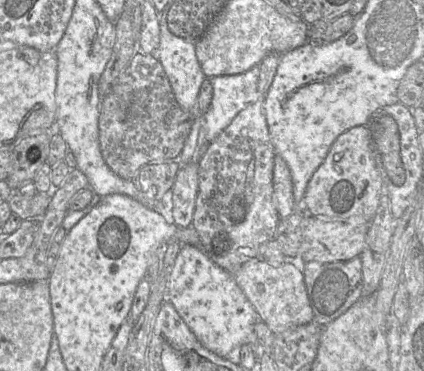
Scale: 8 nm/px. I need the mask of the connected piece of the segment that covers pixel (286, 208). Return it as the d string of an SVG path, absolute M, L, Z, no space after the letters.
M278 154L274 157L273 201L280 219L289 217L295 211L292 175L287 163Z

